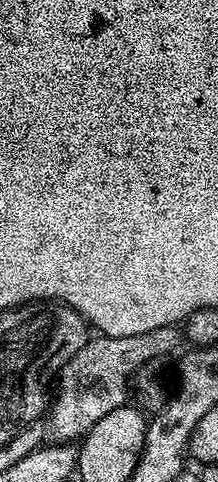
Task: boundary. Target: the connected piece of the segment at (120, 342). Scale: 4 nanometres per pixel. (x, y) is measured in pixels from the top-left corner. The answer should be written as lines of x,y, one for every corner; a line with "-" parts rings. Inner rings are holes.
178,325
159,326
159,330
147,330
147,334
131,334
127,338
94,335
63,366
55,380
55,395
47,408
47,430
58,443
68,443
82,439
99,418
111,414
111,410
126,403
127,385
135,373
148,360
165,356
183,344
183,332
-
129,380
129,381
128,381
-
125,383
126,388
125,388

